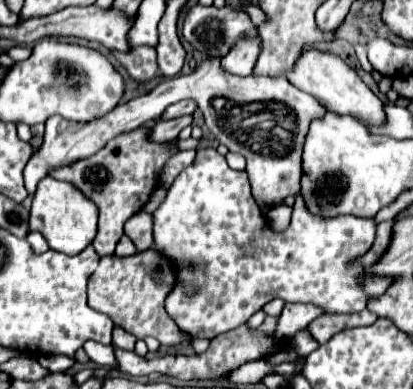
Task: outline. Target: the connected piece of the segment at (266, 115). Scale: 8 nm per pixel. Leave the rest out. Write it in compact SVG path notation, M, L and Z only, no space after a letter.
M207 57L205 61L201 61L197 69L193 69L193 73L165 79L151 93L131 99L129 103L117 105L117 109L113 109L101 119L75 123L57 115L49 117L45 121L41 149L33 153L33 157L23 169L25 189L29 191L29 195L33 195L37 181L41 181L41 177L47 177L49 169L69 165L81 157L97 153L105 147L107 141L111 141L119 133L137 129L147 121L159 119L169 105L181 99L195 99L215 139L229 151L241 153L247 159L245 171L249 175L251 193L259 207L271 207L281 203L287 195L297 195L297 185L301 177L301 145L305 141L311 117L321 117L325 109L319 105L315 97L289 85L289 81L285 81L283 75L239 77L227 73L221 67L221 57Z

